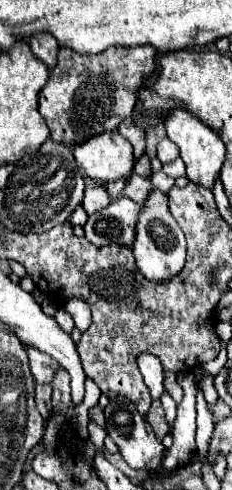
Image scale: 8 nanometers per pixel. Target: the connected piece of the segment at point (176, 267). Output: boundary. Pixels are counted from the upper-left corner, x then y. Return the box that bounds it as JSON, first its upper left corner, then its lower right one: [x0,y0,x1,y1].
[133,189,185,281]

